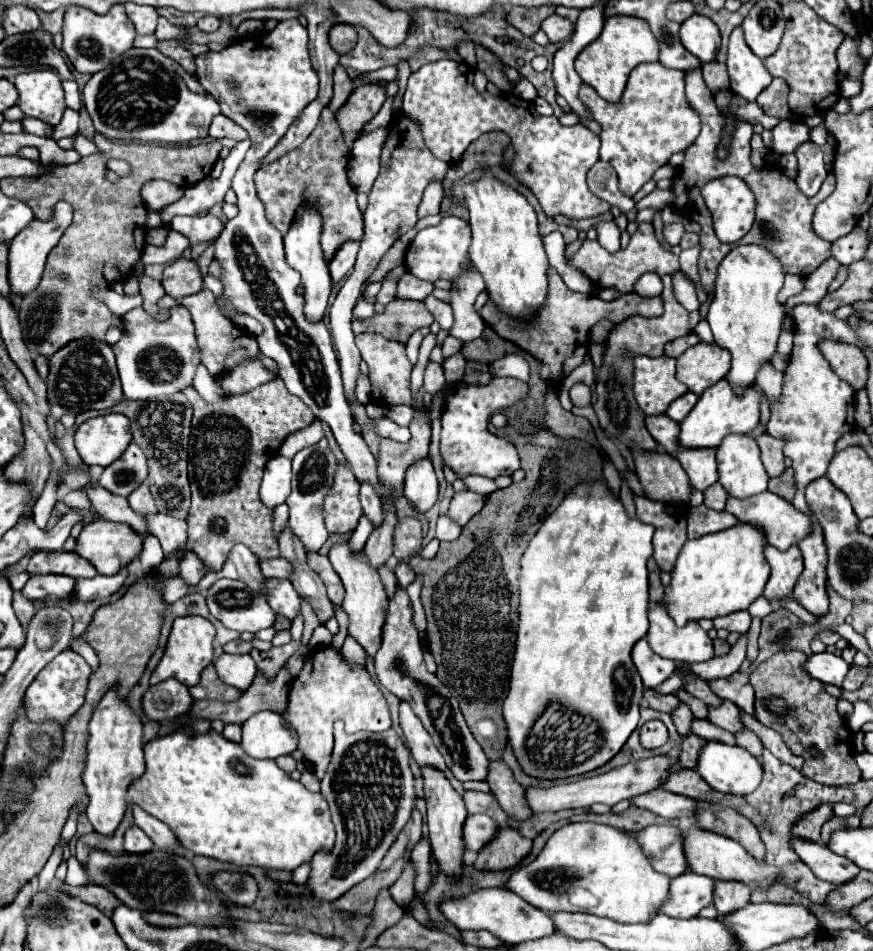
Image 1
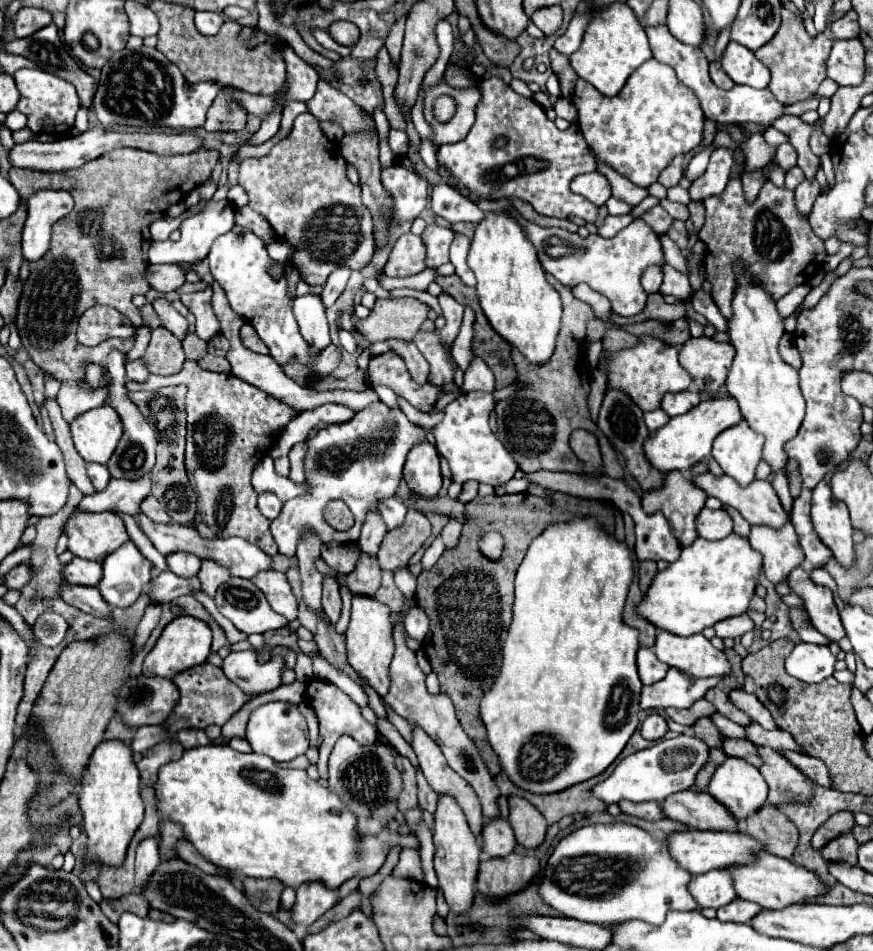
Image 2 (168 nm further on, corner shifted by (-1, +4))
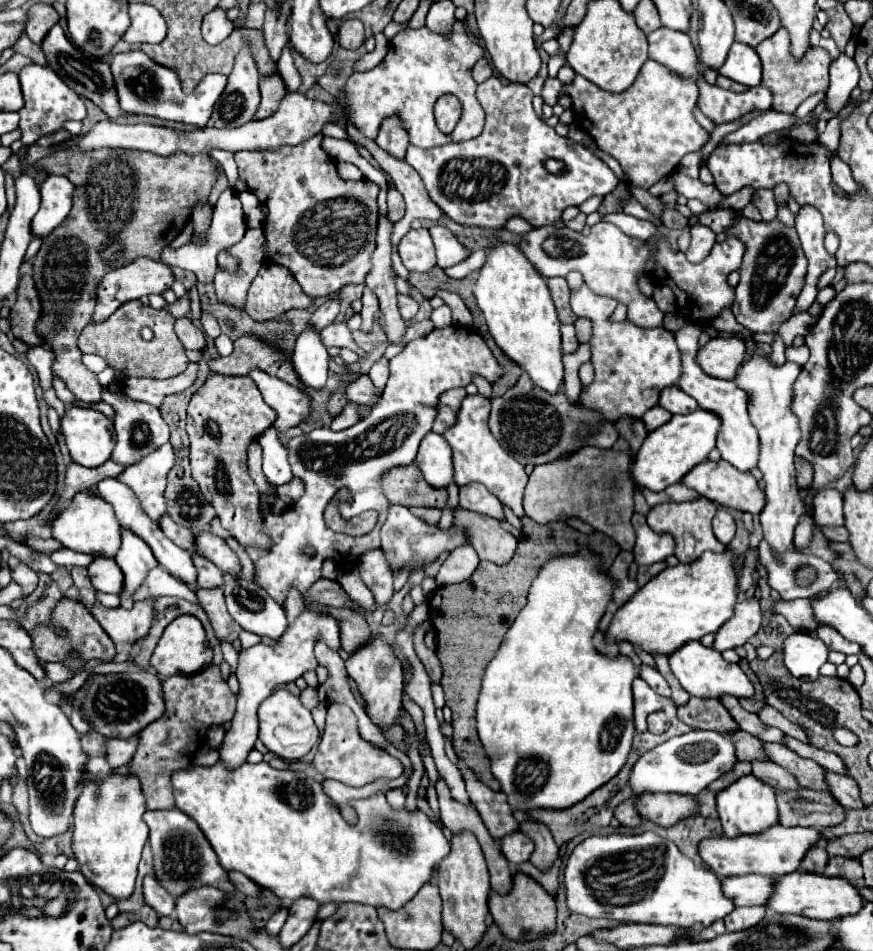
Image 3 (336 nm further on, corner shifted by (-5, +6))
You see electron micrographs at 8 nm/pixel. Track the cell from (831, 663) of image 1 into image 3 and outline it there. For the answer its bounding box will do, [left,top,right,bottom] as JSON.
[783,633,829,681]

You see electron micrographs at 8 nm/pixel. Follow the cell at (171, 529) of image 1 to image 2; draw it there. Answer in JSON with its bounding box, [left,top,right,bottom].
[167,555,201,577]

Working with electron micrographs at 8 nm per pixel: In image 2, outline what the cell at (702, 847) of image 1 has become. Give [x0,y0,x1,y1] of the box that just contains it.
[727,855,831,911]

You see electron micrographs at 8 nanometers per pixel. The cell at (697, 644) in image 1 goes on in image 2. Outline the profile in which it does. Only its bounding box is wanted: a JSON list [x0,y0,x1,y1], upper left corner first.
[655,631,731,679]

